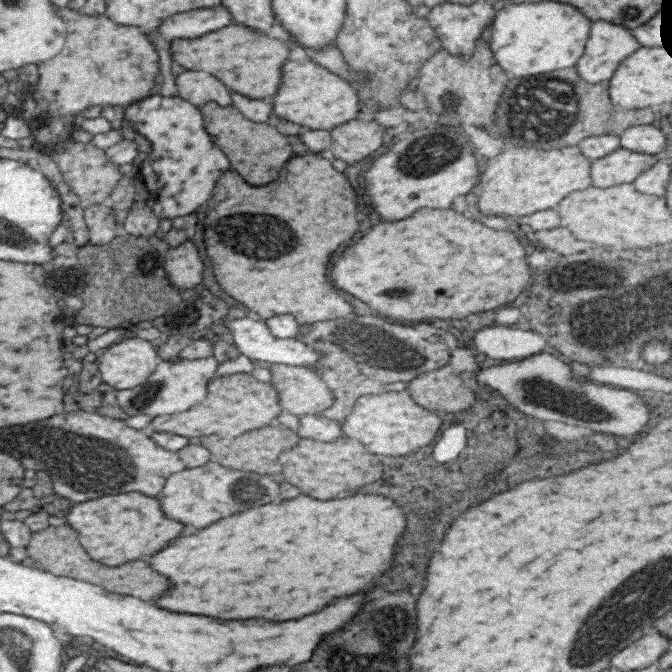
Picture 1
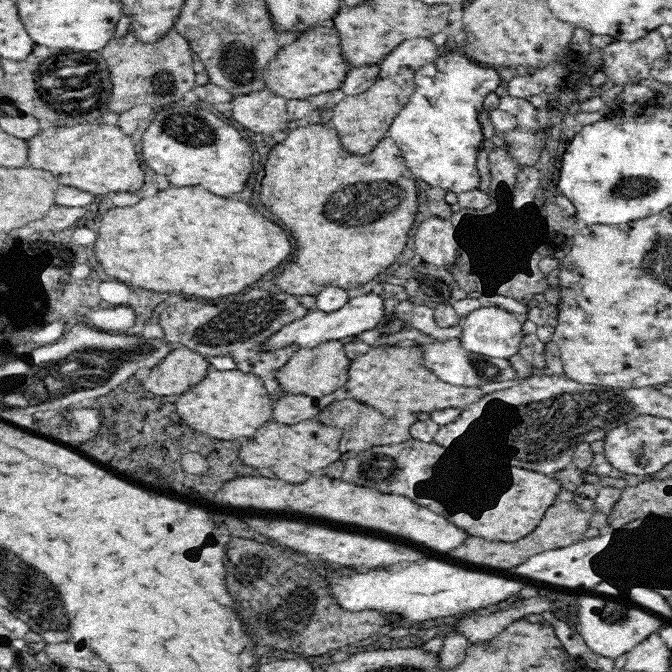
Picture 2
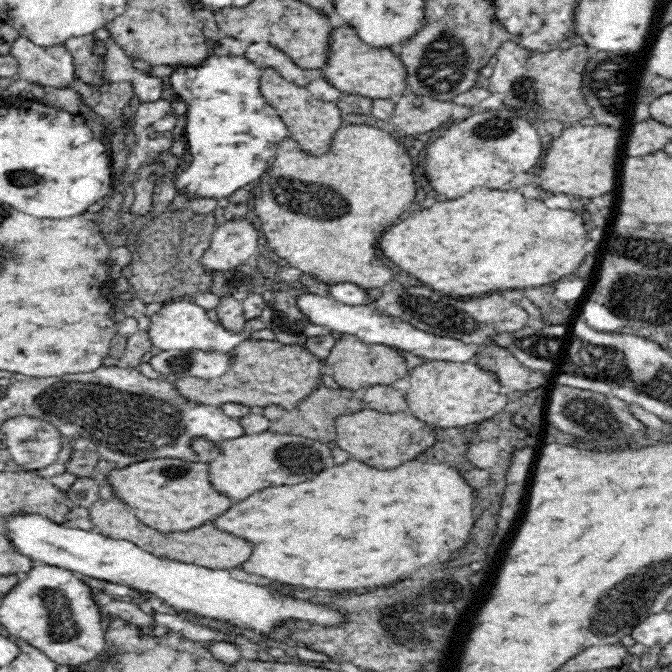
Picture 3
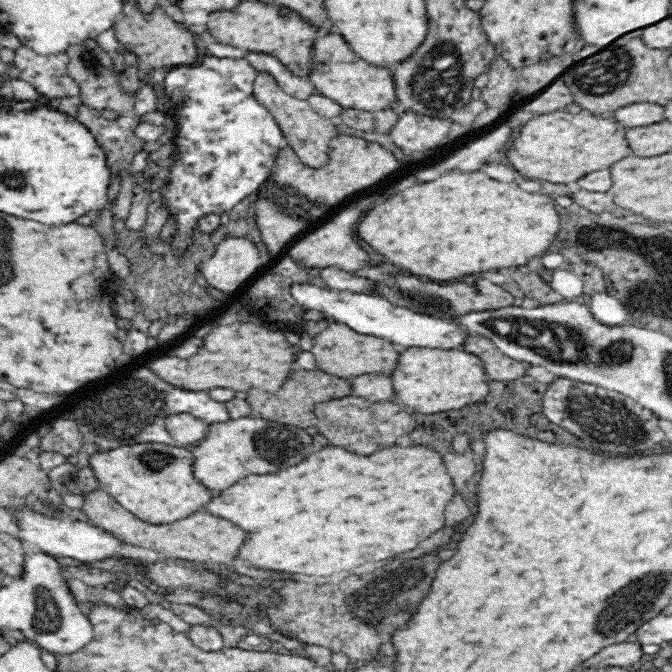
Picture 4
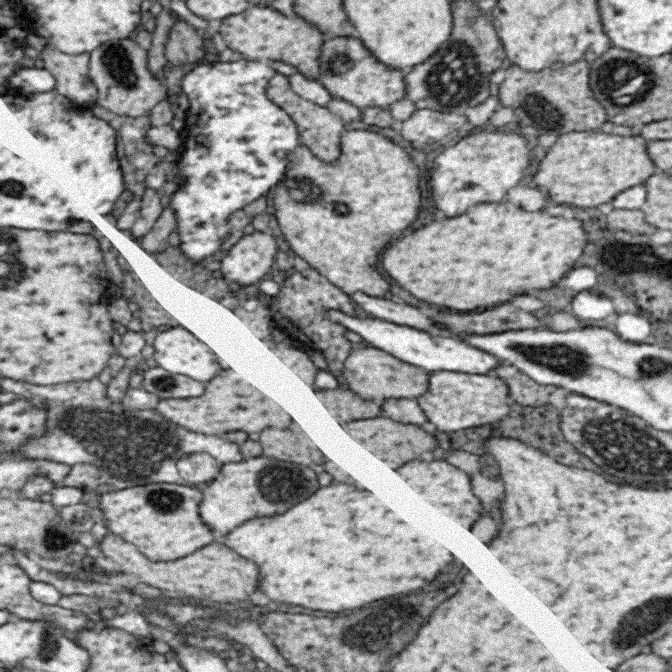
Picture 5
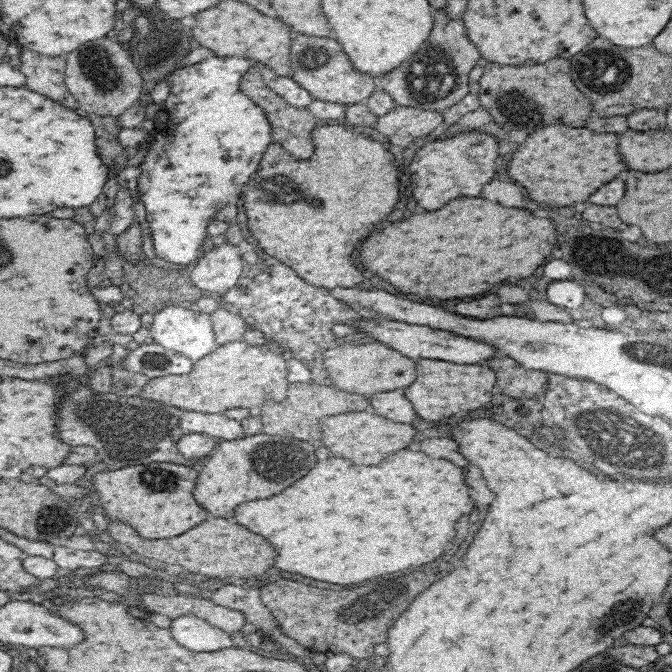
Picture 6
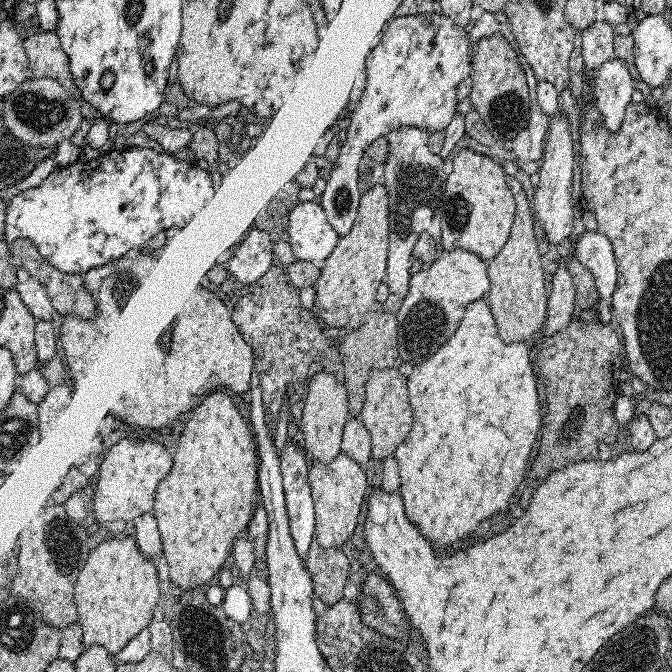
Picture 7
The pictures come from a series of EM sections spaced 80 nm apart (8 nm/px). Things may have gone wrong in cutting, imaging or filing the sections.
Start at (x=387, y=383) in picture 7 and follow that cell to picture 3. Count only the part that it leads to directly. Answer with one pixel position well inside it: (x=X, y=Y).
(x=382, y=440)

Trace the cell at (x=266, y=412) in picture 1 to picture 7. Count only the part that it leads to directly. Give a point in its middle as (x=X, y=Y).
(x=348, y=289)

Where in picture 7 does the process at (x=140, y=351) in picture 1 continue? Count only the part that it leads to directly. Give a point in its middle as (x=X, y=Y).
(x=312, y=240)

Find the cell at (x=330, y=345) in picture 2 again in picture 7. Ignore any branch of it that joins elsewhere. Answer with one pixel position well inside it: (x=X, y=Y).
(x=324, y=414)

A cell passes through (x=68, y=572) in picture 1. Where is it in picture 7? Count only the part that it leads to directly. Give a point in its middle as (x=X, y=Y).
(x=517, y=291)

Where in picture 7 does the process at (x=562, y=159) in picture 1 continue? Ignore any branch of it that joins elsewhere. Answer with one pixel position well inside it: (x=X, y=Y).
(x=116, y=595)

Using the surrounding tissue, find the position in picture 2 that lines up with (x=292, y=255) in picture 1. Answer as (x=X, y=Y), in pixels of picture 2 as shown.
(x=326, y=224)

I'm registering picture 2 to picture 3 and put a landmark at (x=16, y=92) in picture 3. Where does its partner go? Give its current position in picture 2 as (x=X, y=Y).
(x=657, y=95)

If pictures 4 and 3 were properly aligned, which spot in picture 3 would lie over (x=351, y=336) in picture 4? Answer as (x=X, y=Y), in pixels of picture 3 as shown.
(x=367, y=352)

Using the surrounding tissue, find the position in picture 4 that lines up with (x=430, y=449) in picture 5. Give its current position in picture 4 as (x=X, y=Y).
(x=406, y=431)

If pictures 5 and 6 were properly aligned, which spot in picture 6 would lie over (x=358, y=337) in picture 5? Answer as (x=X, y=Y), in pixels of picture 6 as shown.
(x=338, y=330)

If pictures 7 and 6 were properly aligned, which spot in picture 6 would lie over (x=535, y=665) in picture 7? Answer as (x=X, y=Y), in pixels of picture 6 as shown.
(x=598, y=598)

